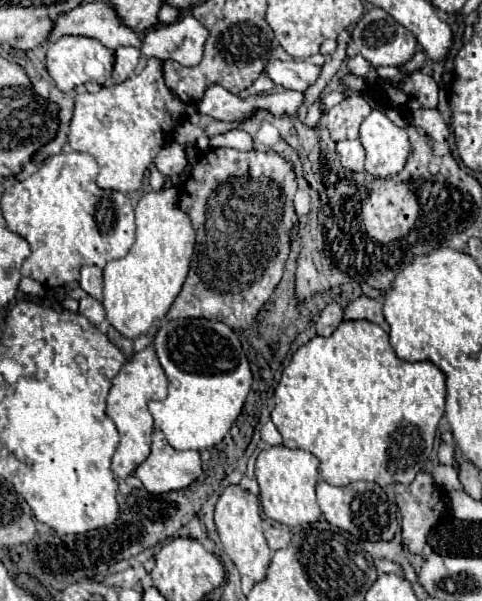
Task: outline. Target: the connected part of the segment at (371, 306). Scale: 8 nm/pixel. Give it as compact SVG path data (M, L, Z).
M357 297L355 301L351 301L345 311L343 311L343 319L367 319L371 323L377 323L381 325L383 329L387 329L387 323L383 319L383 303L377 301L377 299L371 299L371 297Z

